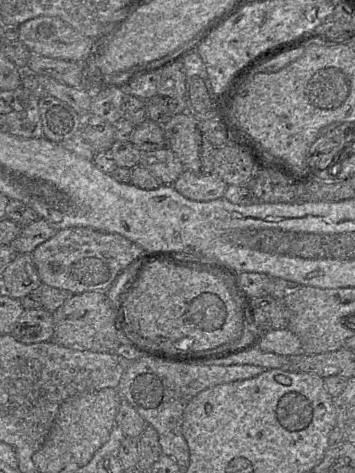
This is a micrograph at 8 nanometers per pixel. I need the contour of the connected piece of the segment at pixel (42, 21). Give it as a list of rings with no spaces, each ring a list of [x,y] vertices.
[[[39,16],[19,25],[19,37],[32,54],[84,62],[90,55],[93,41],[56,16]]]

